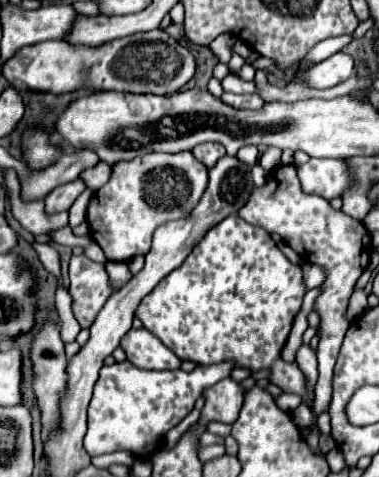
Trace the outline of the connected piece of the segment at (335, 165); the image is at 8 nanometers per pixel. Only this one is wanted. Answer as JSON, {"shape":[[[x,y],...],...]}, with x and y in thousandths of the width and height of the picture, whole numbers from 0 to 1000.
{"shape":[[[815,333],[805,346],[768,342],[794,379],[794,396],[858,417],[894,413],[900,392],[921,384],[921,350],[910,333]]]}

